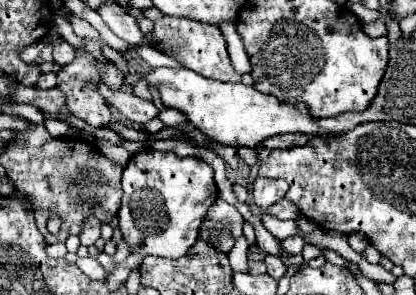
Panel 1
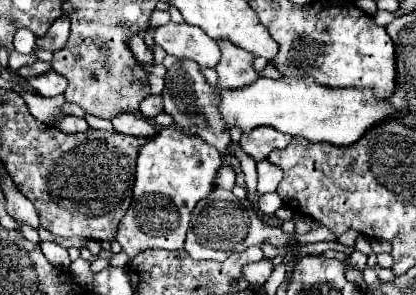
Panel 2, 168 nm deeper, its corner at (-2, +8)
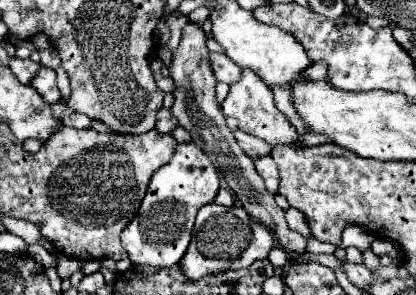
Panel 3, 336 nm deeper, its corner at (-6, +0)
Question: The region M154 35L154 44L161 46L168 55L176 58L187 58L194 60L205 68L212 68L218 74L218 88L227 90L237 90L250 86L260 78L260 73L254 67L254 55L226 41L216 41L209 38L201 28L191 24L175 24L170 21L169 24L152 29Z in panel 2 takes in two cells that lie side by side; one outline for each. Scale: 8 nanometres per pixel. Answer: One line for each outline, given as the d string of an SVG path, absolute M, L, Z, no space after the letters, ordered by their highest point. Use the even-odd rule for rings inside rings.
M169 24L152 29L154 44L161 46L168 55L194 60L205 68L215 69L221 61L221 49L216 40L209 38L201 28L191 24Z
M217 41L217 45L221 49L221 61L215 66L219 89L234 91L250 86L260 78L254 67L254 55L231 42Z

